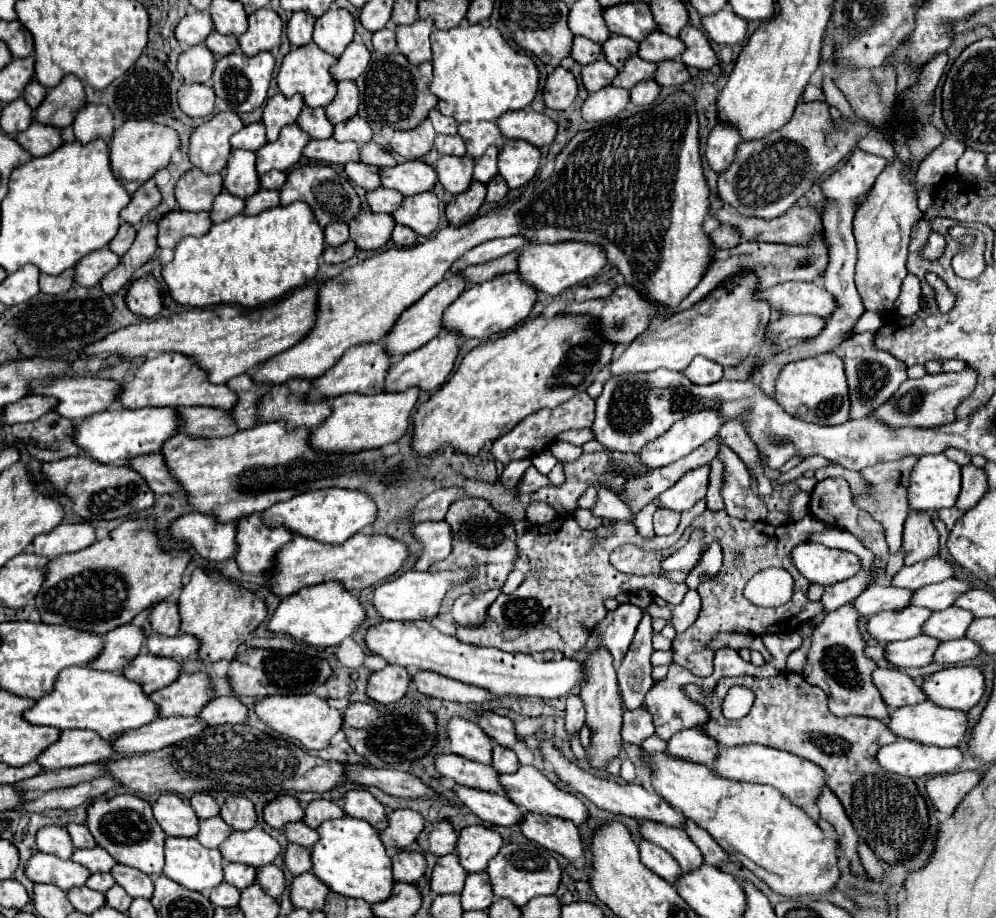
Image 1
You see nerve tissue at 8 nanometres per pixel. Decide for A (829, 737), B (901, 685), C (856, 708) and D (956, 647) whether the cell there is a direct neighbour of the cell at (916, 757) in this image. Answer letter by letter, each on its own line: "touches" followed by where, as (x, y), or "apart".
A: touches (885, 768)
B: apart
C: apart
D: apart

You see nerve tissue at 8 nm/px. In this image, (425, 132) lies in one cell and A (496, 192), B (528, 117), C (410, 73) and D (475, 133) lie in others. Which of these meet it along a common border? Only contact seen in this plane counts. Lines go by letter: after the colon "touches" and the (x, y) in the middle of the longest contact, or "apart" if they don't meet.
A: apart
B: apart
C: touches (411, 128)
D: apart

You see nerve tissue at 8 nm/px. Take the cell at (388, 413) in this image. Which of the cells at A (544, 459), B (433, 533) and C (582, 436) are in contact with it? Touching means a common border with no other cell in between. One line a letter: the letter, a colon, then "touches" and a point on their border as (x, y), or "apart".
A: apart
B: apart
C: apart

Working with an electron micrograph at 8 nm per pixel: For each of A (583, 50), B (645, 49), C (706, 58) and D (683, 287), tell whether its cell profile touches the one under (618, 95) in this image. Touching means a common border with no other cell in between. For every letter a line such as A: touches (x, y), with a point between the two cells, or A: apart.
A: apart
B: apart
C: apart
D: touches (606, 121)

